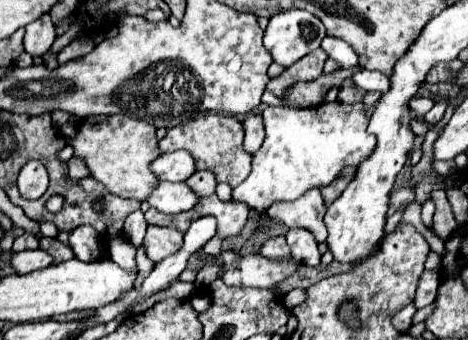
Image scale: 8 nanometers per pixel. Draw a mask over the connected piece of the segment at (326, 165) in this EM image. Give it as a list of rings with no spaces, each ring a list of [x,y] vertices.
[[[323,103],[307,109],[293,107],[267,107],[263,111],[267,137],[261,149],[253,155],[253,171],[249,177],[233,189],[233,199],[249,205],[255,213],[265,213],[275,201],[295,201],[309,189],[321,189],[339,177],[343,167],[357,167],[361,161],[371,157],[377,147],[375,135],[367,133],[369,117],[363,103]]]

